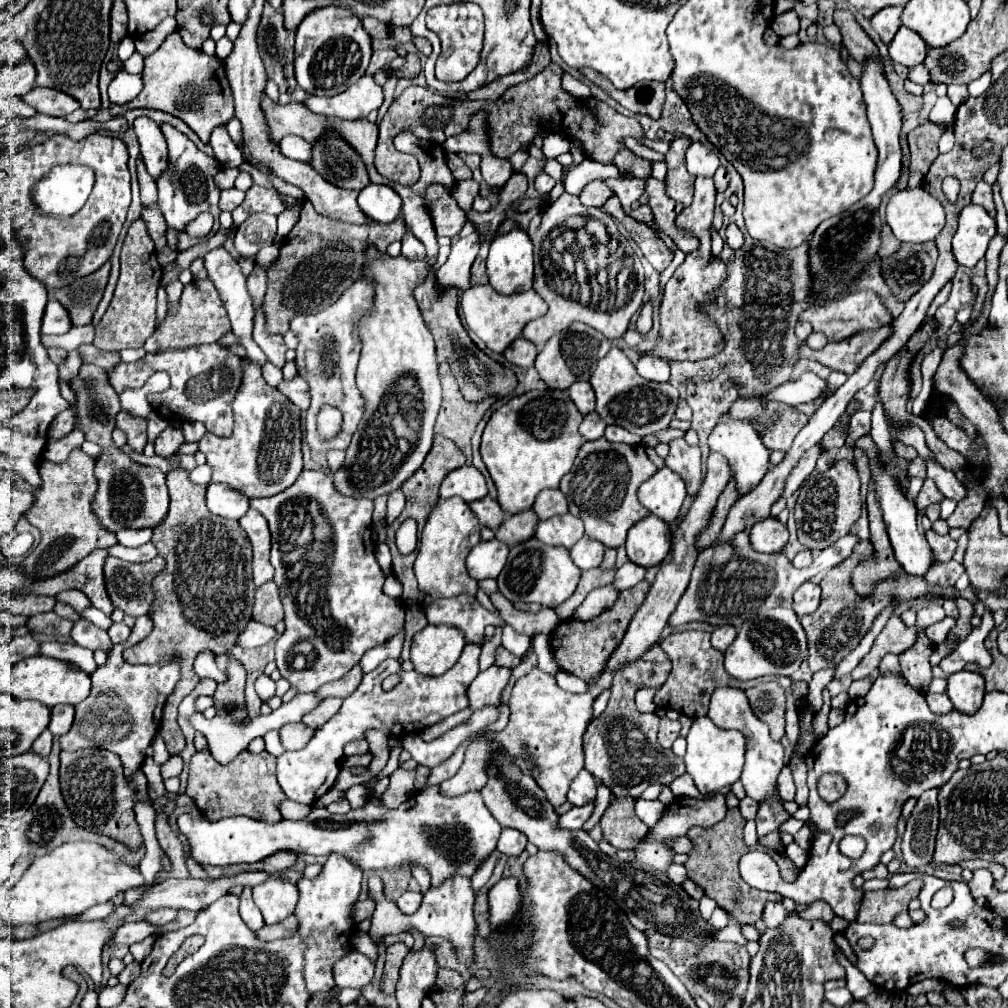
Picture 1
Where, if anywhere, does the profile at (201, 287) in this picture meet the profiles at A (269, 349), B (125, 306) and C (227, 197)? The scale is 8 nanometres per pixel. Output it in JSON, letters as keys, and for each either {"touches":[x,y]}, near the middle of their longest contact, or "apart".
{"A":"apart","B":{"touches":[149,336]},"C":"apart"}

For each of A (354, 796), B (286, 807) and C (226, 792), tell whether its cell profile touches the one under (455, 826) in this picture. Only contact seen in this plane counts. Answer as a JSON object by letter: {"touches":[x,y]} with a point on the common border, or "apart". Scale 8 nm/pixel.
{"A":{"touches":[362,805]},"B":{"touches":[297,818]},"C":{"touches":[240,815]}}

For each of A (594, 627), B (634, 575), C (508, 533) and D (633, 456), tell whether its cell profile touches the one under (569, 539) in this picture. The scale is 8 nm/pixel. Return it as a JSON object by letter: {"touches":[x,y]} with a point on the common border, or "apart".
{"A":"apart","B":"apart","C":{"touches":[535,528]},"D":{"touches":[581,521]}}

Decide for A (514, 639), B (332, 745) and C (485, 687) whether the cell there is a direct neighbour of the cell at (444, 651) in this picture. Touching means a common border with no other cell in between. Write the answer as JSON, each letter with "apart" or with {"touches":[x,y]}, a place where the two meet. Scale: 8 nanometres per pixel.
{"A":"apart","B":{"touches":[446,671]},"C":"apart"}

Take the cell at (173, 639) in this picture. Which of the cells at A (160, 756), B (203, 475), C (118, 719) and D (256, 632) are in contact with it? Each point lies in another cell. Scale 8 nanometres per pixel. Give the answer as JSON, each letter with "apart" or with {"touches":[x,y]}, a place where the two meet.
{"A":{"touches":[164,743]},"B":{"touches":[195,483]},"C":{"touches":[154,664]},"D":{"touches":[242,631]}}

